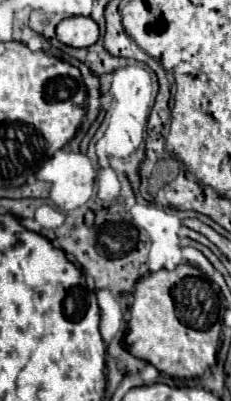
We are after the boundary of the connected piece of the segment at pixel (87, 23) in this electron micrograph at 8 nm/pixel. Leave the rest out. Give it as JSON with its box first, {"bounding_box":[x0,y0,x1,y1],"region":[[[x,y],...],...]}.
{"bounding_box":[57,17,99,47],"region":[[[69,17],[57,25],[57,37],[69,47],[91,47],[99,39],[99,27],[91,17]]]}

